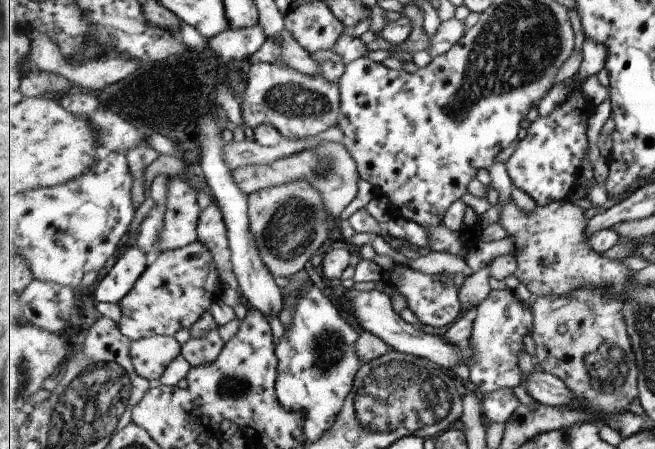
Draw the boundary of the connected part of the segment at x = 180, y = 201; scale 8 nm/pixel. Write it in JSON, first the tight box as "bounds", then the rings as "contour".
{"bounds":[148,174,199,264],"contour":[[[182,174],[169,181],[168,208],[164,215],[164,228],[159,244],[148,255],[148,264],[166,250],[175,250],[193,244],[198,240],[199,218],[198,190],[195,190]]]}

